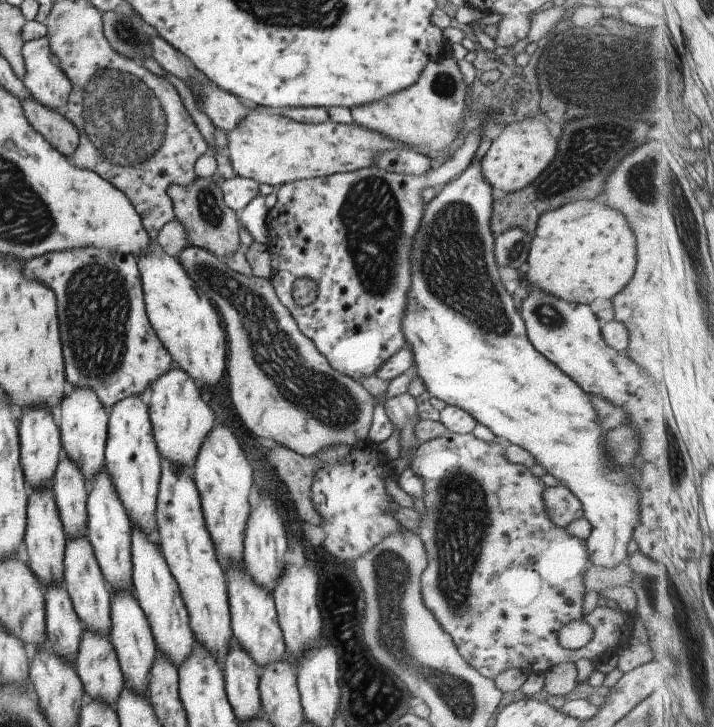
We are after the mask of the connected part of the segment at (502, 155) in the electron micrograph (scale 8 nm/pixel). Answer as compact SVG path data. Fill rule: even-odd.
M524 120L507 125L498 137L491 141L488 152L484 154L480 168L486 182L494 188L500 188L504 192L511 193L530 186L544 170L548 170L548 164L552 162L556 154L556 142L553 136L542 122L537 120Z

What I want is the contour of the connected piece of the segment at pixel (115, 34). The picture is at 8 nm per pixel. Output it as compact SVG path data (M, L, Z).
M122 2L116 10L103 13L103 33L114 52L140 62L151 54L150 38L159 34L142 17L134 16L132 9Z

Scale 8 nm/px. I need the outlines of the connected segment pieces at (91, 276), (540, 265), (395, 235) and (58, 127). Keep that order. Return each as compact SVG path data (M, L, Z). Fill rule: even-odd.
M99 248L62 250L28 260L22 266L22 276L46 284L56 294L66 380L73 388L92 388L107 411L128 396L141 396L173 369L172 356L156 336L146 314L137 257Z
M577 200L541 214L528 251L528 281L532 287L576 304L612 298L634 276L637 265L636 238L626 218L596 200Z
M483 119L481 122L480 127L466 131L463 146L446 162L422 176L391 173L374 165L324 178L297 180L277 188L277 202L268 216L268 242L265 244L272 265L271 285L302 334L314 342L336 372L354 380L372 376L406 345L402 320L412 286L410 250L424 216L422 192L436 183L448 183L466 170L484 138L487 122ZM298 278L310 278L318 286L318 296L308 306L294 302L293 288Z
M32 97L26 98L21 103L30 126L33 126L38 134L42 134L52 148L56 148L60 154L70 159L79 143L76 126L62 116L62 111L44 108Z

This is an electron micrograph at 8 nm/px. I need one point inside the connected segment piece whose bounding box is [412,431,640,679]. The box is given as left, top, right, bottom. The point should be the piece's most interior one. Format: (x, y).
(501, 579)

